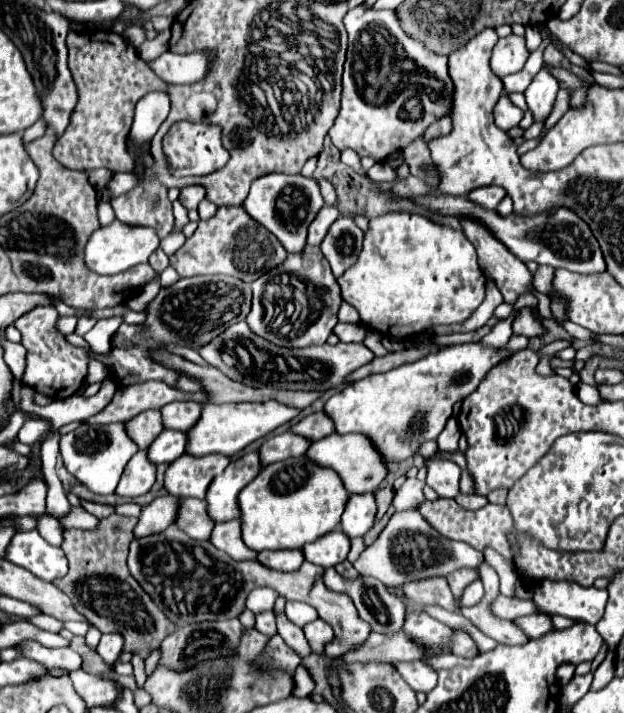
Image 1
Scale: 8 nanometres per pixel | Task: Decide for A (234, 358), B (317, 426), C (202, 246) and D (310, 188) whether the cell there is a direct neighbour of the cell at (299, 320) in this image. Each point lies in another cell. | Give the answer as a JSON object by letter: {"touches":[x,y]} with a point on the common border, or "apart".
{"A":{"touches":[279,345]},"B":"apart","C":{"touches":[271,268]},"D":{"touches":[307,233]}}

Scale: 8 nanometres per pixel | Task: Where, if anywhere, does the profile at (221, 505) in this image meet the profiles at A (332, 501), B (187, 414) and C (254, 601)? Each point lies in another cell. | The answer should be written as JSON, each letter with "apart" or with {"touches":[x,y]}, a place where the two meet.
{"A":{"touches":[243,488]},"B":"apart","C":"apart"}

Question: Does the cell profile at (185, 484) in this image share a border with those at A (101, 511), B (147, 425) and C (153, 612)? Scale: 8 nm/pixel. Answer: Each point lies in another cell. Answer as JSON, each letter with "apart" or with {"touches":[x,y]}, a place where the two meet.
{"A":"apart","B":"apart","C":"apart"}

